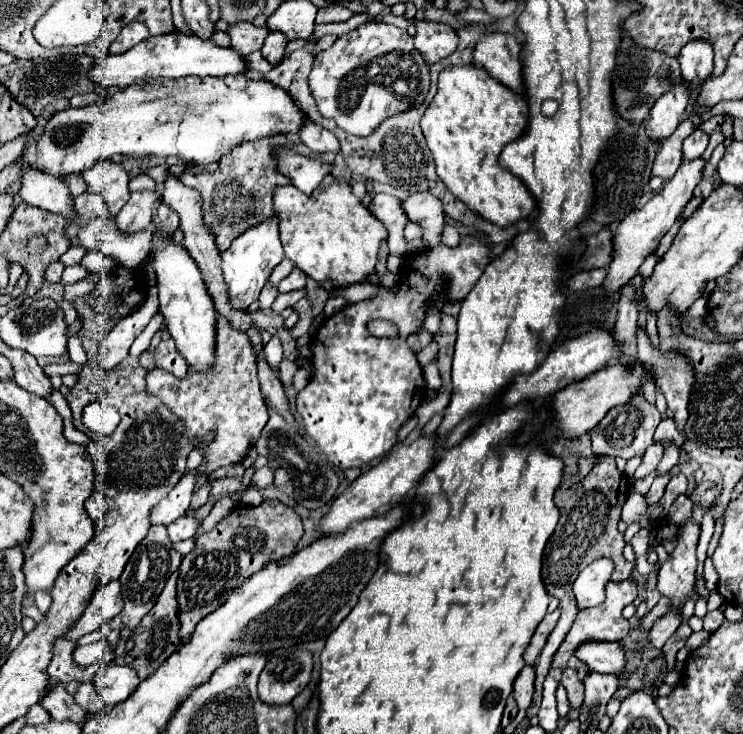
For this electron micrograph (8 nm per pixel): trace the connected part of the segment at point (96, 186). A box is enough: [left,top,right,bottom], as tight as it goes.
[82,160,130,216]

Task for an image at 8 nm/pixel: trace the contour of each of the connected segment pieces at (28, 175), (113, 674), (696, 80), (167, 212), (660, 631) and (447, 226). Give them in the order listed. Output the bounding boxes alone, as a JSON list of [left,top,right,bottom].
[[18,168,72,218],[94,664,140,710],[678,40,714,86],[154,202,180,234],[648,612,680,650],[442,221,460,248]]

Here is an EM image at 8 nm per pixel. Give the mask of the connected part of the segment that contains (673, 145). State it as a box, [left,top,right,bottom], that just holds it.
[652,118,696,180]

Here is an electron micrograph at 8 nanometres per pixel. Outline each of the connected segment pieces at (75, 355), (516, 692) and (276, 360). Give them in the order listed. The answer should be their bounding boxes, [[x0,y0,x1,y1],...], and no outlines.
[[68,333,87,364],[512,666,534,710],[264,336,283,373]]

